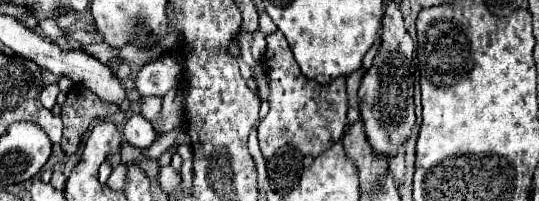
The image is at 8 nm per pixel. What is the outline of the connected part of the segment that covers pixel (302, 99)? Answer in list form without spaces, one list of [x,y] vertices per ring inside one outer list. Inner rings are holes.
[[[274,31],[266,37],[268,45],[262,55],[262,65],[268,71],[270,111],[258,127],[258,141],[264,159],[270,159],[282,145],[292,143],[304,155],[318,157],[322,151],[340,141],[346,127],[348,95],[346,95],[346,77],[336,77],[332,83],[318,83],[302,75],[298,63],[292,55],[292,49],[286,37],[280,31]]]

